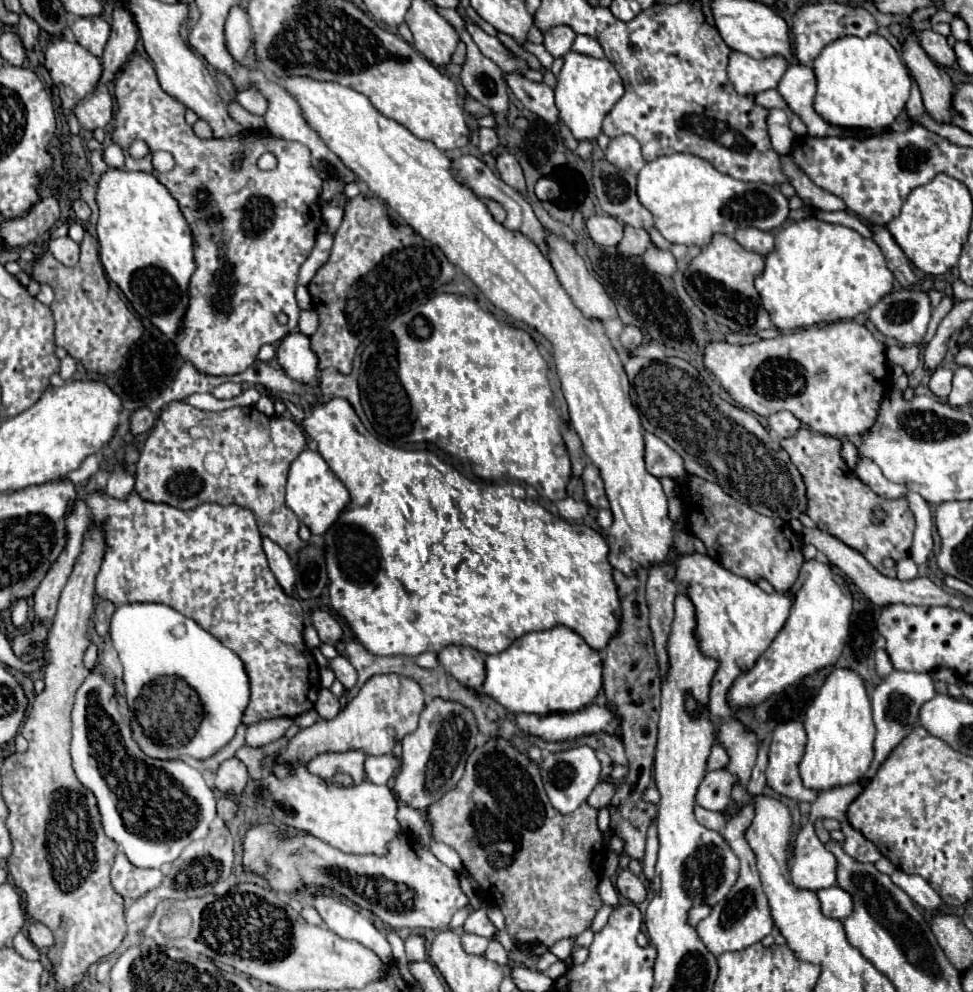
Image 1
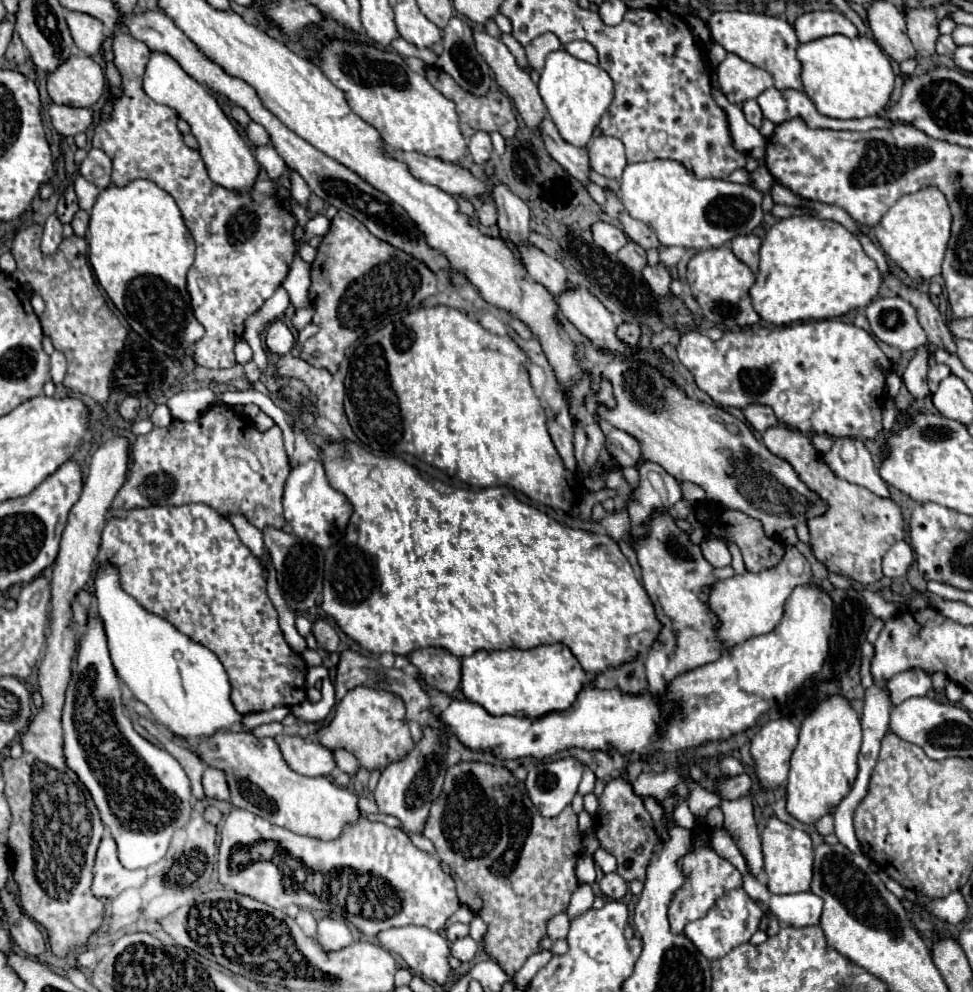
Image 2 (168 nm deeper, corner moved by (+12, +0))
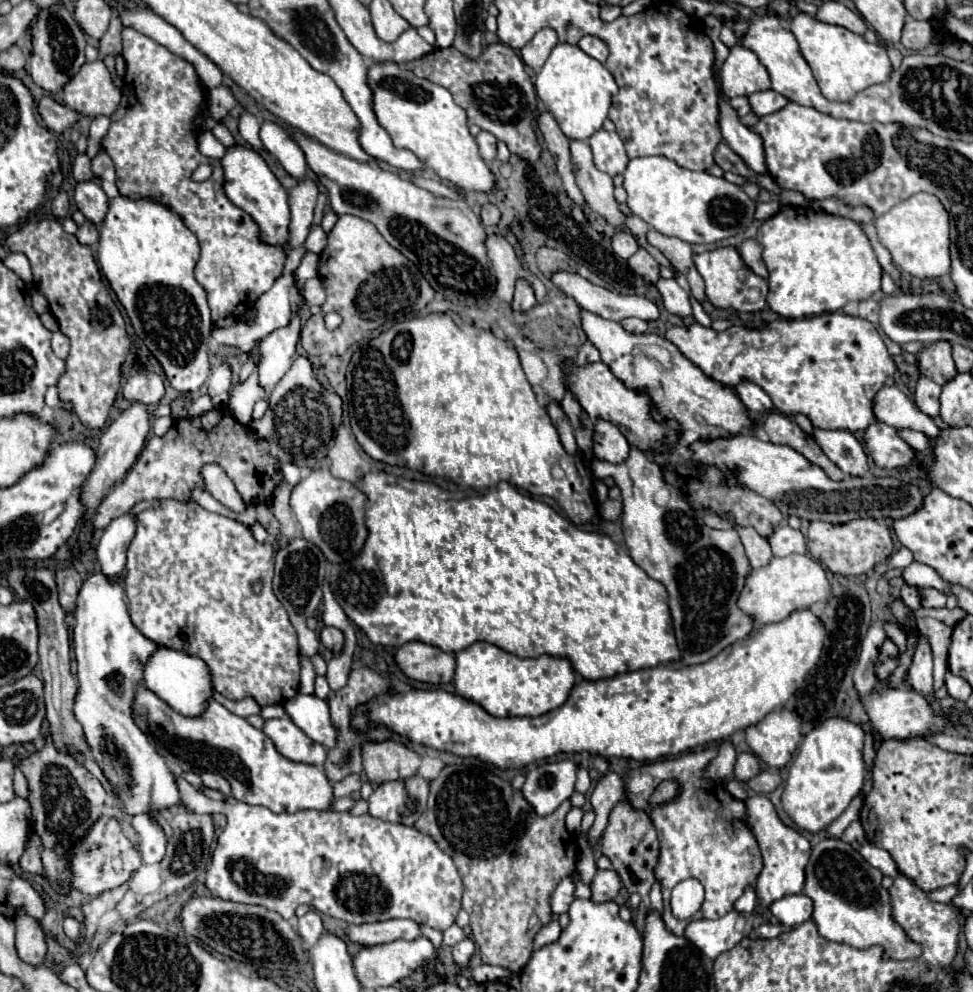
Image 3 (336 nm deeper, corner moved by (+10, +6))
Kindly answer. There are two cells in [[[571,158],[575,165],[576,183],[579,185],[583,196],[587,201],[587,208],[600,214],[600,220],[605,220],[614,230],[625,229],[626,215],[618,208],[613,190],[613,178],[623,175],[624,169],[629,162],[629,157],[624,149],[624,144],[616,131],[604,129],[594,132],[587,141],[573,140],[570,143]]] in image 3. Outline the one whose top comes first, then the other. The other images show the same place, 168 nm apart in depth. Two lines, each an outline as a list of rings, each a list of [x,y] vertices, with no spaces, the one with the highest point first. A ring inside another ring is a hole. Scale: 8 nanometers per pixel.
[[[598,130],[588,138],[587,144],[592,151],[596,169],[610,177],[623,175],[629,157],[616,131]]]
[[[587,141],[570,143],[571,158],[575,165],[576,183],[587,201],[587,208],[600,214],[614,230],[625,229],[626,215],[618,208],[613,190],[613,178],[596,169],[593,154]]]

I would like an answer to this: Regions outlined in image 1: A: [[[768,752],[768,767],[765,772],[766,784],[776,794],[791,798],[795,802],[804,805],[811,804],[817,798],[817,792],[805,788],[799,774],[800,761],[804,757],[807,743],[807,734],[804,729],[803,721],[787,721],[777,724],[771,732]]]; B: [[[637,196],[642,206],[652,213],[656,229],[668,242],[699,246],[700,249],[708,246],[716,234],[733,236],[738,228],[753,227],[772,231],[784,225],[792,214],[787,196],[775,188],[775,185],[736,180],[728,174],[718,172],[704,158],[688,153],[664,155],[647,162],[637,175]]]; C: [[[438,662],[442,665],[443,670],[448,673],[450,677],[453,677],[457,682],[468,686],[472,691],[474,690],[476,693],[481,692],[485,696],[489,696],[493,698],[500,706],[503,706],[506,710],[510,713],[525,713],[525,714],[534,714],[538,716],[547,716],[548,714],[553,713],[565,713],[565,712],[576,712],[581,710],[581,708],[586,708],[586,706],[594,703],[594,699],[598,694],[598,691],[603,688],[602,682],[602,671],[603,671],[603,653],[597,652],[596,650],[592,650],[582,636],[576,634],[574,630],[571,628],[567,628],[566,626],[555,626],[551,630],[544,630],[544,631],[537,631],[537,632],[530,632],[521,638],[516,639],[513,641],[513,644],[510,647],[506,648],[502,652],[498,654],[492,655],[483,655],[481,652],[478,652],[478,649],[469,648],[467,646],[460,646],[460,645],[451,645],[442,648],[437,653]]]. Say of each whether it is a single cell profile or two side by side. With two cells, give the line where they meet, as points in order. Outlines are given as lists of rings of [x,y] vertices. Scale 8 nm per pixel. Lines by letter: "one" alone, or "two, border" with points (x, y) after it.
A: one
B: one
C: two, border (484, 656), (485, 677), (481, 690)

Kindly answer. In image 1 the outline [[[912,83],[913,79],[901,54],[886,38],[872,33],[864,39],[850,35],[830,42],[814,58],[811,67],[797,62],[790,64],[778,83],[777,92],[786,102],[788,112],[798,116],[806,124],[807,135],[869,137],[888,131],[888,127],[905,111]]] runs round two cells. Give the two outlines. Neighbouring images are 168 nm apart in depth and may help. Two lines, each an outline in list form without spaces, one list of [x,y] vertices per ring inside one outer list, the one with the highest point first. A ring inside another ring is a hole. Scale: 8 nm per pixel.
[[[878,33],[869,34],[864,39],[858,36],[843,36],[843,38],[830,42],[814,58],[811,68],[816,76],[817,87],[814,109],[829,124],[857,129],[889,127],[905,111],[913,79],[911,79],[911,74],[901,54]]]
[[[797,62],[790,64],[786,70],[784,76],[778,83],[777,92],[782,96],[784,102],[788,106],[788,112],[792,115],[798,116],[806,128],[808,128],[808,134],[814,137],[869,137],[875,134],[880,134],[888,131],[888,127],[877,128],[877,129],[857,129],[857,128],[845,128],[842,126],[834,126],[823,120],[820,114],[816,113],[814,109],[814,100],[816,94],[816,76],[814,76],[814,71],[809,66],[804,66],[804,64],[799,64]]]

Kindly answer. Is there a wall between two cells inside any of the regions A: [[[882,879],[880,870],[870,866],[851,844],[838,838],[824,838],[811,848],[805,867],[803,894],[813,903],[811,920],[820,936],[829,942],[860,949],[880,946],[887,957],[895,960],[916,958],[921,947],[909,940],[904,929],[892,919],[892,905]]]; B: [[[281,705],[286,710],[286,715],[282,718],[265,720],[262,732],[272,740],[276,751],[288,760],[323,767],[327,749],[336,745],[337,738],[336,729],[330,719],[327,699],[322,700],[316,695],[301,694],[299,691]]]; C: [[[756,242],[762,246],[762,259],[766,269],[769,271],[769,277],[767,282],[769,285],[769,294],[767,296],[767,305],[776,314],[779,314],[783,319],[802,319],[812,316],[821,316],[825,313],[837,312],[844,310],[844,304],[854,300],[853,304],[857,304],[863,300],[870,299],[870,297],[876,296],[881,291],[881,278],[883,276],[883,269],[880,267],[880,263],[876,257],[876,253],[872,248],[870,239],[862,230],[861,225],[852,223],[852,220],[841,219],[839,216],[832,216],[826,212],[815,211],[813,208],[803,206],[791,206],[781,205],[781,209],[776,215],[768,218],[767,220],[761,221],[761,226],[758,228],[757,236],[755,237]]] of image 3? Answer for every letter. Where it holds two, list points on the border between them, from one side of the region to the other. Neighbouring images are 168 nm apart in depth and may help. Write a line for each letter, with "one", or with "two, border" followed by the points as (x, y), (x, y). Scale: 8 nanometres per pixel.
A: one
B: two, border (286, 715), (311, 739), (323, 744), (327, 748)
C: one

